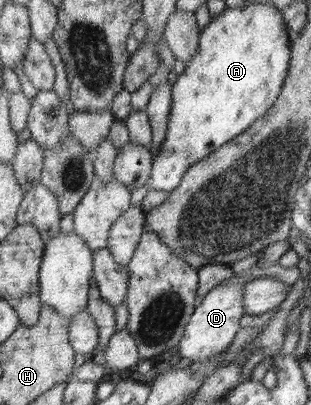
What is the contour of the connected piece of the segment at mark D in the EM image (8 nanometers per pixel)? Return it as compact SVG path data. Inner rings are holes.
M236 274L204 295L201 304L194 309L191 319L185 327L185 333L179 340L180 357L192 359L194 362L205 361L211 359L215 354L221 353L233 343L233 337L241 329L239 321L245 314L242 287L251 280Z

